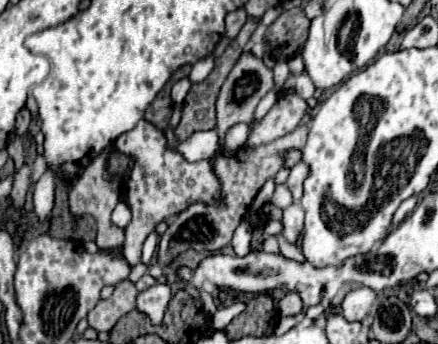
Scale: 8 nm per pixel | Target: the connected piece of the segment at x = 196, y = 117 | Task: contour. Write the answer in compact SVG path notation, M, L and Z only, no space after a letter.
M248 17L248 19L246 19L246 23L244 23L244 27L242 27L242 31L236 35L236 37L240 37L240 43L238 43L238 41L232 41L232 43L228 45L228 49L224 51L224 55L216 61L216 67L212 69L212 73L210 73L202 83L192 85L192 89L190 89L188 97L184 99L184 107L182 107L182 121L180 121L180 123L178 123L178 127L174 129L174 135L178 137L178 141L188 139L188 137L190 137L192 133L196 133L196 131L206 131L206 129L214 129L214 127L216 127L216 109L214 109L214 103L216 103L218 91L220 91L220 87L222 87L224 79L228 77L230 69L232 69L232 67L234 67L234 63L238 61L238 57L244 53L244 49L246 49L246 45L248 45L248 41L250 41L252 33L256 31L256 27L258 27L258 21L256 21L254 17Z

